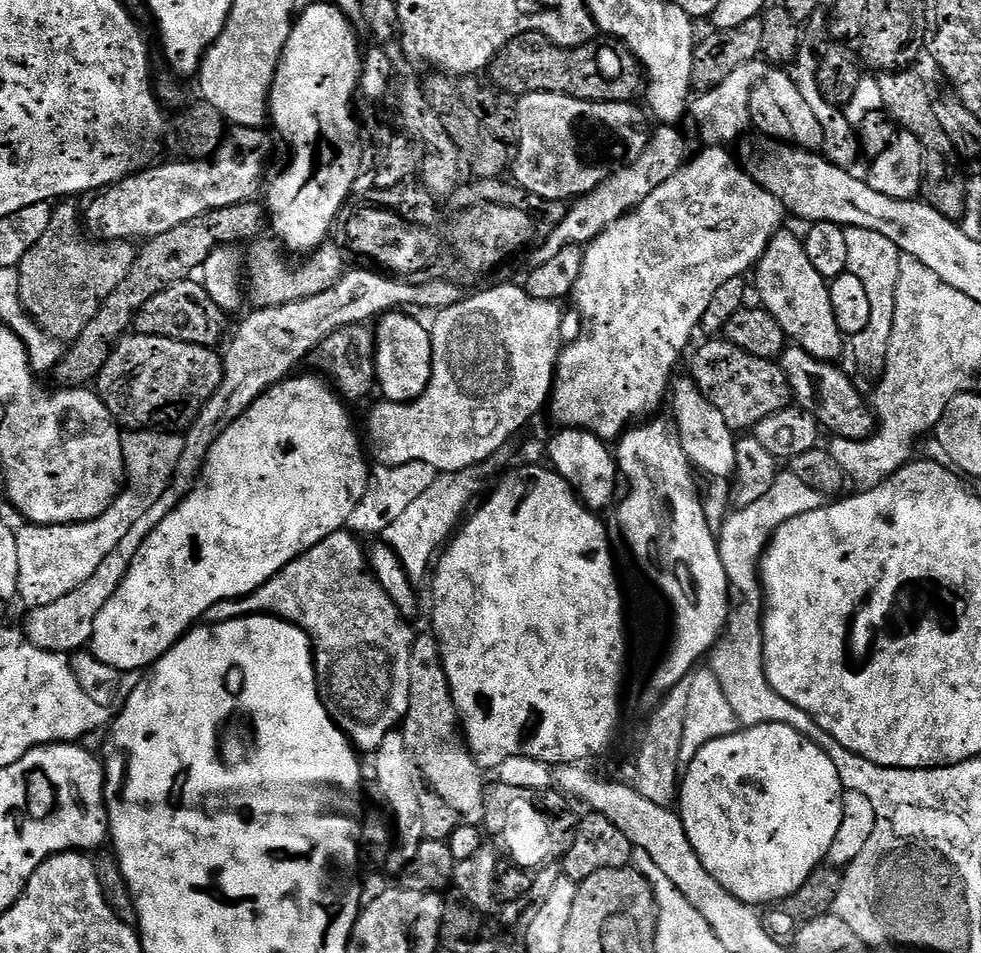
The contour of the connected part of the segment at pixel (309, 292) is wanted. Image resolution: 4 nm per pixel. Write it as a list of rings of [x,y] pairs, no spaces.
[[[325,242],[307,257],[305,264],[291,268],[276,252],[260,252],[256,261],[249,263],[246,268],[246,296],[253,300],[256,308],[277,308],[290,302],[298,302],[310,298],[314,294],[322,294],[330,290],[340,281],[346,271],[344,256],[332,245]]]

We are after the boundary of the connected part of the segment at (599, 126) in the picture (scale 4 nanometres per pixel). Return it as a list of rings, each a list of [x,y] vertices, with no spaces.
[[[527,92],[515,104],[514,128],[520,131],[520,157],[514,160],[521,176],[518,183],[542,200],[568,202],[586,195],[621,165],[637,160],[648,145],[649,117],[632,102],[615,104]]]

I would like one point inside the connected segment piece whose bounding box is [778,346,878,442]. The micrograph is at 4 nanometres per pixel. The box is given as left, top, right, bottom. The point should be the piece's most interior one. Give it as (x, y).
(816, 385)

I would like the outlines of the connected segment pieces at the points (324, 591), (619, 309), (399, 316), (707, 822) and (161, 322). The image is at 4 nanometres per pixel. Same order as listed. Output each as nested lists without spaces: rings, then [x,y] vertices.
[[[348,530],[330,534],[322,542],[291,560],[282,571],[274,574],[274,578],[270,578],[249,596],[223,600],[210,606],[203,619],[210,624],[221,624],[227,620],[237,620],[240,616],[263,614],[298,625],[312,644],[316,681],[320,684],[320,696],[324,699],[326,710],[361,753],[372,754],[378,746],[382,746],[382,738],[386,738],[386,734],[397,731],[408,712],[414,631],[404,621],[405,613],[376,580],[369,557],[360,549],[359,542],[361,543]]]
[[[708,146],[703,149],[705,152],[700,152],[696,157],[689,159],[685,163],[683,168],[680,168],[676,174],[669,181],[663,182],[662,186],[658,186],[656,190],[645,201],[642,201],[640,206],[633,209],[630,212],[625,213],[620,220],[614,222],[608,229],[604,232],[598,234],[597,237],[592,239],[591,243],[584,248],[584,261],[580,267],[580,273],[576,275],[576,283],[572,285],[572,295],[571,299],[576,300],[576,308],[580,311],[580,320],[584,323],[584,333],[577,338],[573,344],[565,343],[563,345],[562,351],[560,353],[559,360],[556,361],[556,378],[552,385],[552,395],[550,397],[550,409],[552,408],[552,416],[557,420],[557,425],[560,428],[584,428],[588,432],[593,432],[599,440],[605,442],[615,441],[617,438],[624,435],[629,428],[633,427],[637,422],[643,421],[645,418],[651,417],[652,412],[660,403],[665,403],[666,397],[670,392],[670,385],[673,383],[674,375],[672,376],[672,371],[676,368],[676,363],[680,360],[680,355],[684,351],[687,353],[689,351],[688,343],[692,340],[692,331],[695,333],[699,329],[700,323],[702,322],[702,314],[706,314],[706,306],[710,306],[710,302],[714,298],[714,294],[723,286],[724,283],[730,282],[730,278],[738,278],[739,276],[744,276],[745,274],[751,273],[755,269],[756,265],[760,263],[762,254],[768,245],[772,243],[773,240],[777,239],[780,227],[784,224],[784,216],[786,217],[786,209],[784,203],[778,198],[774,198],[774,194],[770,194],[766,190],[762,190],[762,186],[758,186],[758,182],[754,182],[754,178],[750,178],[748,173],[744,171],[743,167],[738,163],[737,157],[736,160],[731,156],[727,151],[729,150],[724,146]]]
[[[393,310],[379,317],[375,325],[376,333],[376,378],[379,391],[384,391],[383,399],[393,404],[407,404],[410,400],[417,400],[426,390],[432,377],[432,346],[434,336],[428,332],[412,316],[407,316],[407,311]]]
[[[759,724],[753,728],[741,727],[739,731],[729,736],[718,737],[698,750],[697,756],[690,762],[688,768],[683,769],[682,779],[678,785],[678,815],[684,824],[686,838],[690,838],[690,846],[694,846],[702,866],[706,866],[708,873],[743,904],[761,906],[760,904],[768,904],[771,900],[782,902],[787,896],[792,896],[804,885],[808,875],[821,867],[822,861],[827,857],[830,842],[834,842],[834,834],[838,834],[842,810],[841,795],[842,785],[834,762],[830,762],[827,754],[818,746],[814,746],[810,738],[798,734],[798,730],[790,730],[790,726]]]
[[[189,278],[162,290],[162,294],[154,294],[136,312],[134,328],[141,336],[157,336],[158,338],[174,338],[178,342],[190,342],[203,348],[219,345],[219,340],[224,336],[224,327],[227,326],[229,317],[210,298],[203,283]]]

